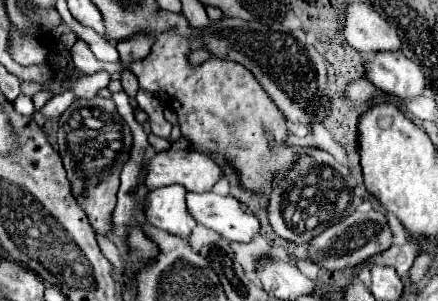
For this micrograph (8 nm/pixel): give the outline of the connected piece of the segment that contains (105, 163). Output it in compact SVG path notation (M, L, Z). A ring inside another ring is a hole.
M76 99L60 117L58 147L72 183L74 197L84 207L90 225L98 233L110 233L108 219L116 205L116 191L120 187L120 171L128 161L132 149L132 131L116 111L112 99Z

